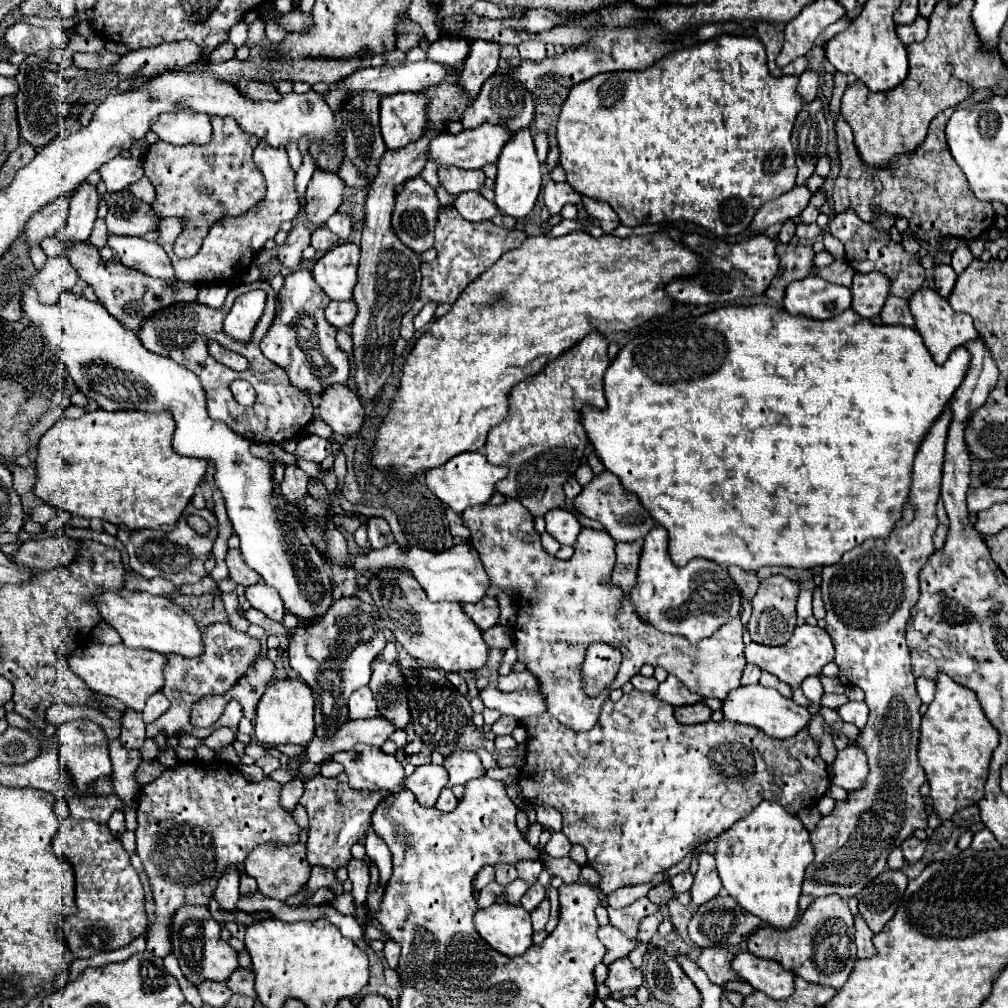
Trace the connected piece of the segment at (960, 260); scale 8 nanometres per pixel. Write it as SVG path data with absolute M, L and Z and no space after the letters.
M958 246L954 252L952 252L952 268L956 270L956 274L960 274L962 270L966 270L972 262L972 252L968 246Z

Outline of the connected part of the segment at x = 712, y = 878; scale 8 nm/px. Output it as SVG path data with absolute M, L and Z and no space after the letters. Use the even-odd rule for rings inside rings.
M702 850L698 856L698 862L700 862L700 866L698 866L698 872L694 874L694 884L690 890L694 906L700 906L700 904L712 900L722 890L722 882L716 872L714 856L710 852Z

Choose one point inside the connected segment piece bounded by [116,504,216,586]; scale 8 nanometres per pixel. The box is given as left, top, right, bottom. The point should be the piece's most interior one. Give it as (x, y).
(179, 556)

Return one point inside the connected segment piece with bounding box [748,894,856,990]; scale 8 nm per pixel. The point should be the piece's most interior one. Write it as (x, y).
(820, 947)

